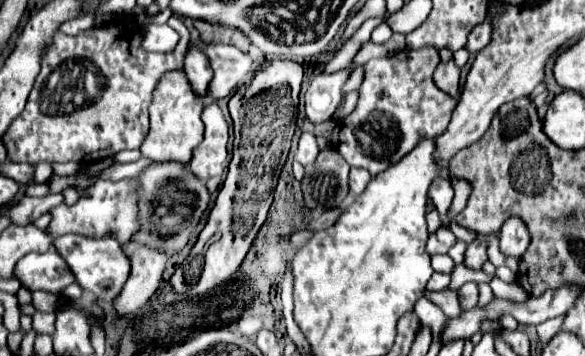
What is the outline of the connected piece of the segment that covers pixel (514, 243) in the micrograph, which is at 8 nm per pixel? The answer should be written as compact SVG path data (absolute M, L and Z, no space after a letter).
M509 217L499 235L499 247L503 255L513 255L513 257L523 257L525 251L529 249L531 235L525 223L519 217Z

